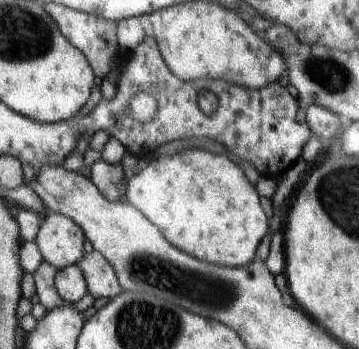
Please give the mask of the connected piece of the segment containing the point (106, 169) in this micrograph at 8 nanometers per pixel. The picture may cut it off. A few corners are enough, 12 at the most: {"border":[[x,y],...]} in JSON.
{"border":[[102,158],[90,177],[113,202],[123,200],[123,165]]}

